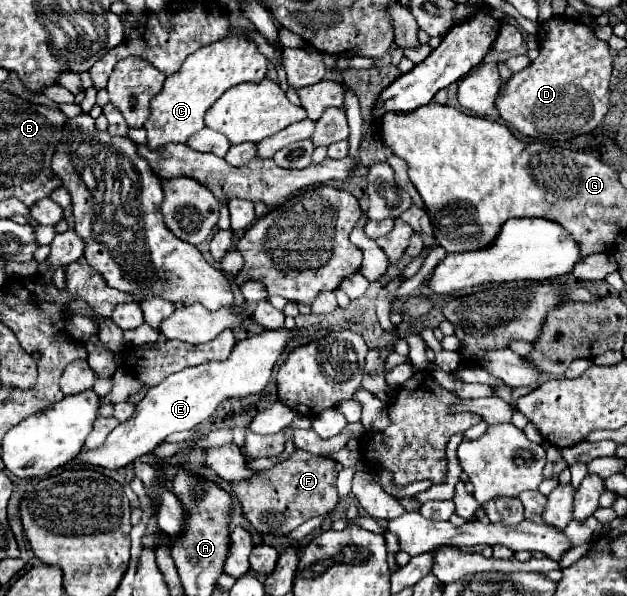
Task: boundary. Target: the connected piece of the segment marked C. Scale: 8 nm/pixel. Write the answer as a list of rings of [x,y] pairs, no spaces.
[[[232,34],[224,40],[208,44],[186,58],[182,68],[166,78],[164,90],[152,100],[152,114],[146,122],[148,146],[156,150],[158,146],[170,142],[186,142],[194,132],[204,128],[206,110],[232,86],[240,82],[262,82],[268,72],[268,60],[262,56],[250,36]]]

